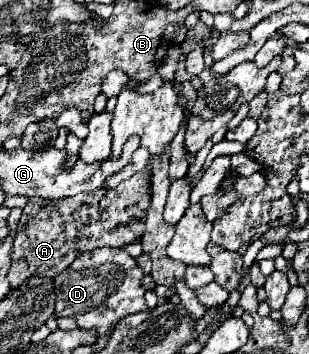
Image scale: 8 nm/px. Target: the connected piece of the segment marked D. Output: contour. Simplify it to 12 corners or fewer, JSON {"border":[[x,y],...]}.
{"border":[[123,248],[85,252],[53,280],[55,316],[105,336],[147,310]]}

